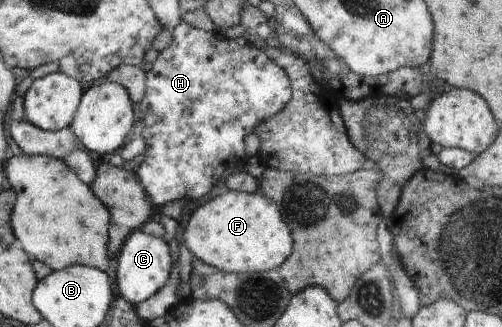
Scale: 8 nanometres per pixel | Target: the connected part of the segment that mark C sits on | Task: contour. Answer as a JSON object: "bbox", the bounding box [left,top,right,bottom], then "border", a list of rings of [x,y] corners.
{"bbox":[118,231,174,306],"border":[[[135,231],[124,248],[120,252],[118,259],[118,285],[125,299],[128,299],[135,306],[150,300],[151,297],[161,292],[167,283],[170,283],[174,273],[173,257],[171,257],[171,247],[164,237],[155,237],[145,231]]]}

